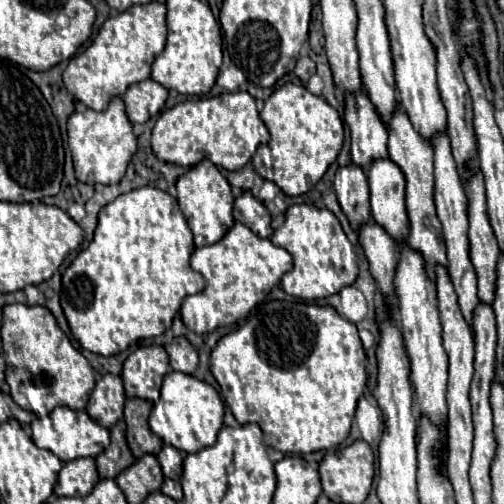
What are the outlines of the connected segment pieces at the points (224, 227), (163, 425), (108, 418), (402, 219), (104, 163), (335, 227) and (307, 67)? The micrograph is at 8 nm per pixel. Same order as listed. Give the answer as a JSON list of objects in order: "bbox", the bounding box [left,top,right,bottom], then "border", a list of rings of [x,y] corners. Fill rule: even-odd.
[{"bbox":[176,158,234,248],"border":[[[204,158],[196,166],[192,166],[184,176],[180,176],[176,182],[176,190],[178,190],[178,196],[176,196],[178,206],[188,220],[188,226],[194,234],[194,244],[198,248],[204,244],[212,244],[212,240],[220,240],[220,236],[224,236],[224,232],[232,228],[234,196],[230,192],[228,180],[220,174],[220,170],[210,160]]]},{"bbox":[150,372,224,452],"border":[[[168,372],[160,390],[160,398],[150,412],[152,430],[166,442],[184,452],[198,452],[216,442],[216,432],[222,428],[224,404],[216,388],[184,372]]]},{"bbox":[86,374,126,428],"border":[[[104,374],[96,382],[96,386],[90,394],[86,412],[100,426],[112,428],[112,424],[116,424],[116,420],[122,418],[124,402],[126,402],[126,394],[124,394],[124,386],[122,386],[122,378],[114,376],[114,374]]]},{"bbox":[368,158,408,240],"border":[[[378,158],[368,166],[372,218],[392,232],[394,240],[408,236],[408,214],[404,204],[406,178],[390,158]]]},{"bbox":[68,98,136,184],"border":[[[112,98],[104,112],[84,110],[68,118],[68,146],[74,160],[76,178],[86,184],[118,184],[136,152],[136,136],[126,116],[122,98]]]},{"bbox":[270,204,358,300],"border":[[[294,204],[286,210],[286,220],[274,230],[270,240],[276,246],[286,248],[294,258],[294,268],[282,276],[282,288],[286,294],[302,300],[320,300],[340,292],[344,286],[354,284],[358,276],[356,254],[346,238],[338,218],[326,210],[310,204]]]},{"bbox":[294,56,316,82],"border":[[[300,56],[298,62],[296,62],[296,70],[294,72],[302,82],[308,82],[308,78],[316,72],[316,64],[310,60],[310,56]]]}]

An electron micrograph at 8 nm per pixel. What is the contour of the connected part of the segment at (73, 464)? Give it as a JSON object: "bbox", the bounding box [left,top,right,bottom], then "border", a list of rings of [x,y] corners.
{"bbox":[56,458,98,496],"border":[[[76,458],[62,466],[56,482],[56,496],[86,496],[98,482],[94,458]]]}

